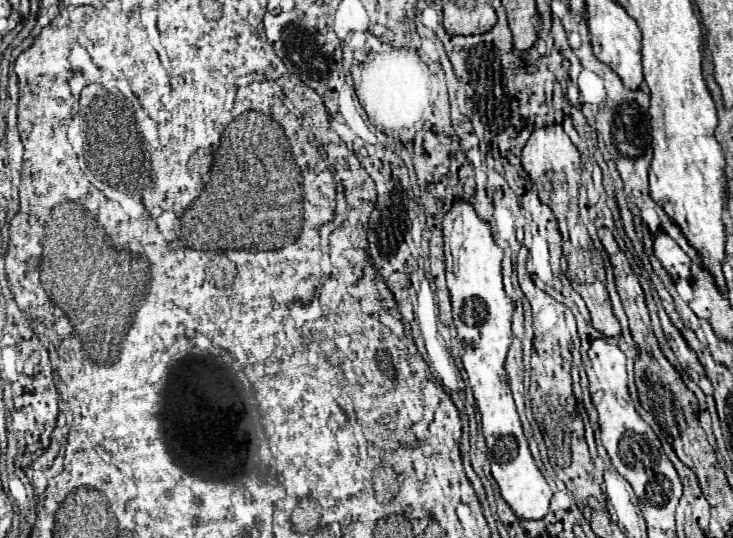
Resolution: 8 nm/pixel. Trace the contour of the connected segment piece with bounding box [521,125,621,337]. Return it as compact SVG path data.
M551 125L543 129L535 129L529 137L529 141L523 147L523 157L521 157L523 169L531 177L533 187L539 193L539 199L551 207L553 215L557 217L557 227L561 233L561 247L563 247L563 261L567 261L565 267L565 277L571 281L573 289L583 297L587 303L587 309L591 313L591 323L593 327L603 333L605 337L615 337L621 333L619 321L613 315L609 293L605 289L605 273L595 271L593 261L591 261L591 237L585 231L585 225L579 219L579 209L577 209L577 193L581 185L581 157L577 147L571 143L567 133L563 131L561 125Z

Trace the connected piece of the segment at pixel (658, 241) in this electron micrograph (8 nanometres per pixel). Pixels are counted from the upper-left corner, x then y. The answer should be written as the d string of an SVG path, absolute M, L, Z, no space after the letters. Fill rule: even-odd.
M657 233L653 237L653 253L661 261L661 265L665 267L665 271L669 275L679 275L683 279L691 277L691 271L689 271L691 259L665 233Z

